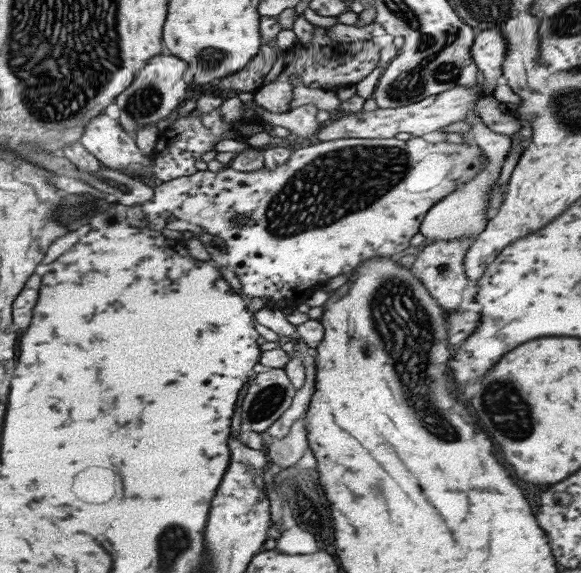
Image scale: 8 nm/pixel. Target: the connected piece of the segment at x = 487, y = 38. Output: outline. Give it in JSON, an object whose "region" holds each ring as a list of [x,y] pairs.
{"region":[[[486,27],[476,31],[470,47],[470,56],[476,68],[483,73],[484,94],[491,94],[495,80],[502,75],[501,64],[506,54],[506,41],[497,28]]]}

